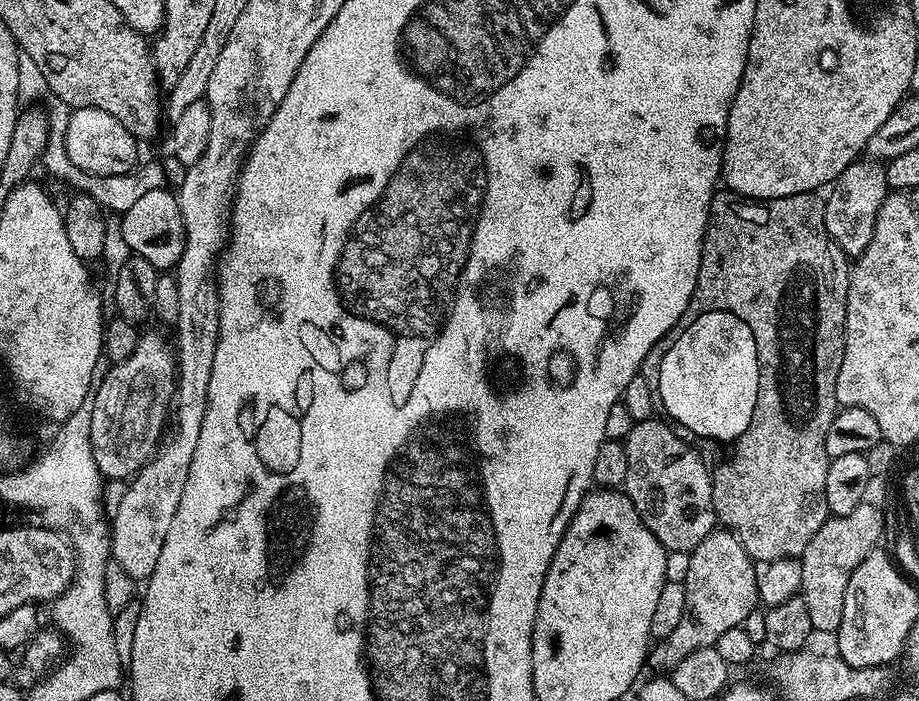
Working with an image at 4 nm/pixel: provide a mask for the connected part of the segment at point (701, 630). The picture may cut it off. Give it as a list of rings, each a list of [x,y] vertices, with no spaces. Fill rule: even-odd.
[[[725,528],[713,529],[688,555],[687,572],[682,581],[685,593],[685,605],[683,606],[682,619],[673,629],[672,633],[657,639],[651,645],[646,661],[653,673],[668,674],[678,666],[688,654],[692,654],[702,647],[716,645],[718,637],[727,630],[741,627],[748,614],[755,611],[759,603],[759,592],[757,590],[758,568],[755,561],[745,552],[745,548],[738,542],[735,535]]]

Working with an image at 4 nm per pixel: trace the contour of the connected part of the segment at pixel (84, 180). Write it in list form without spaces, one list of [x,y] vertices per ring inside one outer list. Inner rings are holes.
[[[56,102],[53,105],[48,110],[47,148],[44,151],[44,155],[41,156],[42,166],[46,168],[50,175],[72,186],[73,191],[93,197],[103,210],[112,214],[123,214],[126,210],[130,210],[147,192],[165,187],[167,183],[165,181],[166,174],[163,166],[158,162],[148,162],[146,164],[144,162],[135,169],[135,172],[114,176],[92,175],[78,168],[78,166],[74,166],[65,150],[65,134],[71,111],[65,104]]]

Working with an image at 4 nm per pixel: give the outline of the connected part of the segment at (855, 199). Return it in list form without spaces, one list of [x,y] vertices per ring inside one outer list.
[[[871,158],[856,160],[850,166],[846,166],[846,170],[842,170],[842,174],[838,174],[838,178],[832,181],[827,189],[828,196],[826,195],[824,200],[824,221],[830,238],[845,256],[861,256],[866,246],[870,246],[878,210],[888,197],[889,191],[885,165]]]

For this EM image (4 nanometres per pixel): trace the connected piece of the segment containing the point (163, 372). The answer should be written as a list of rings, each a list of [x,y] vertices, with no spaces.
[[[145,331],[143,335],[141,335],[140,341],[138,342],[138,346],[134,346],[134,354],[130,354],[130,358],[126,358],[122,362],[112,364],[109,369],[109,372],[106,373],[104,376],[104,381],[102,381],[102,376],[102,379],[99,381],[99,384],[95,387],[94,395],[91,397],[90,400],[90,403],[92,405],[92,414],[90,418],[90,442],[92,443],[92,449],[94,450],[94,460],[98,462],[98,468],[100,470],[101,476],[107,478],[108,480],[127,481],[129,478],[135,476],[136,473],[143,470],[143,468],[148,465],[148,461],[156,455],[156,450],[160,447],[162,443],[162,437],[165,435],[166,432],[166,424],[164,428],[164,422],[167,420],[167,418],[169,421],[170,409],[173,407],[174,397],[176,395],[177,368],[176,354],[174,351],[173,341],[169,339],[169,337],[167,340],[167,338],[164,337],[163,334],[160,332]]]

